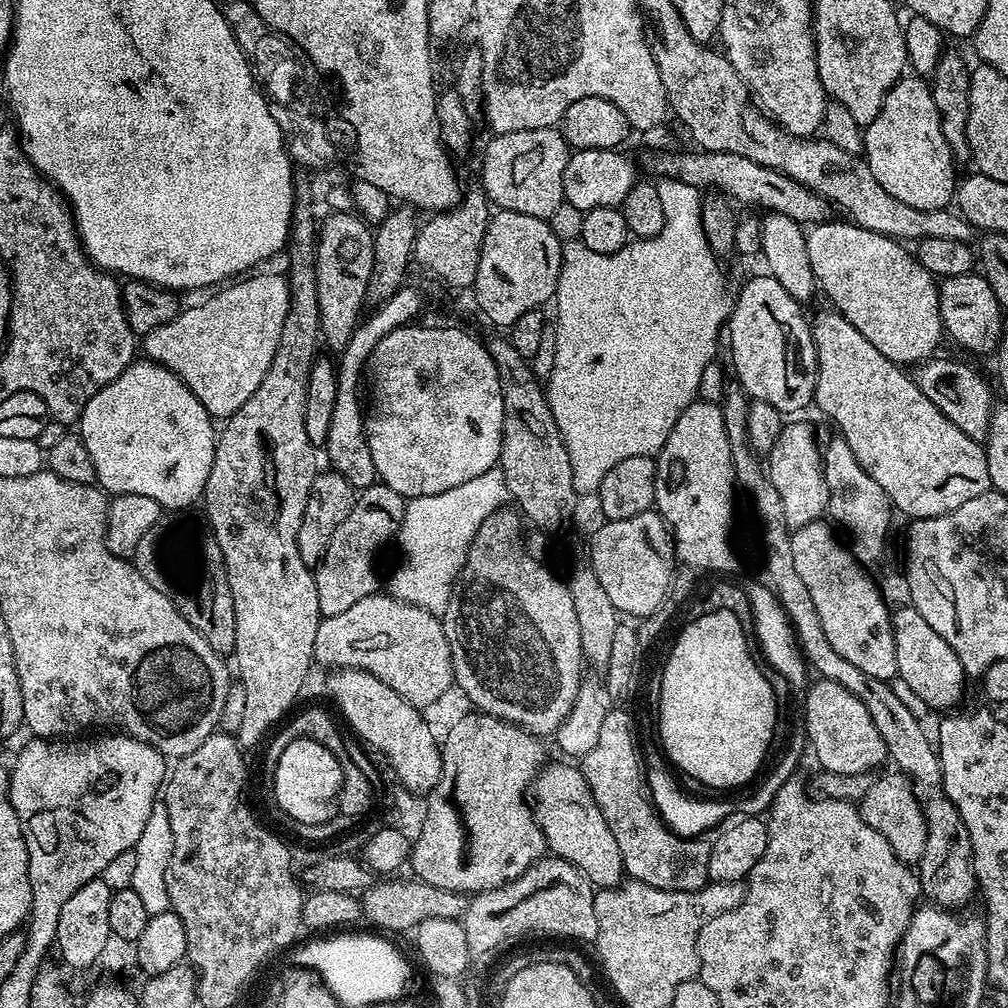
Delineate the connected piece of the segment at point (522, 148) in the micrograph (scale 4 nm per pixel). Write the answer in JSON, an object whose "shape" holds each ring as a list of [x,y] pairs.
{"shape":[[[539,128],[538,130],[518,130],[517,132],[511,132],[510,134],[496,134],[491,137],[493,140],[489,142],[484,148],[484,181],[482,181],[482,187],[484,193],[488,195],[489,201],[497,209],[505,212],[517,212],[518,214],[530,214],[534,218],[539,220],[547,220],[548,217],[554,214],[554,210],[558,210],[558,206],[565,203],[564,199],[564,187],[562,186],[562,178],[566,174],[566,162],[570,155],[570,149],[568,144],[564,140],[563,132],[556,128]]]}

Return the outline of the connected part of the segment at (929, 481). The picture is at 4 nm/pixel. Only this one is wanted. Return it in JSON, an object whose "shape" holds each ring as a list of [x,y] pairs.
{"shape":[[[835,310],[820,312],[811,317],[812,337],[816,343],[816,394],[815,407],[820,407],[836,423],[835,431],[854,450],[858,466],[886,490],[886,498],[893,509],[912,520],[931,516],[944,516],[950,510],[958,510],[962,502],[978,498],[978,494],[992,488],[988,454],[981,441],[970,438],[918,390],[911,375],[901,365],[886,358],[882,350],[877,350],[845,316]]]}

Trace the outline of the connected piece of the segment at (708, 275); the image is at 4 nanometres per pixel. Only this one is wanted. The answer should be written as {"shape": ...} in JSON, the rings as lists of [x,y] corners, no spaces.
{"shape":[[[661,179],[658,184],[662,194],[662,206],[666,214],[666,222],[657,236],[636,238],[628,243],[622,250],[614,254],[594,254],[590,246],[582,241],[569,240],[563,245],[562,266],[560,277],[554,297],[556,313],[556,353],[554,354],[554,370],[546,378],[546,395],[548,405],[556,419],[558,430],[564,439],[564,445],[568,447],[570,454],[570,466],[577,493],[595,493],[599,489],[602,478],[622,462],[622,458],[634,458],[635,456],[655,457],[660,448],[670,438],[670,430],[674,430],[674,422],[686,410],[689,404],[698,396],[698,382],[702,378],[702,370],[717,359],[716,339],[721,339],[725,331],[729,316],[732,315],[733,297],[728,296],[728,284],[724,281],[724,272],[720,269],[718,253],[712,243],[706,238],[702,230],[702,218],[700,217],[701,189],[690,186],[681,180]]]}

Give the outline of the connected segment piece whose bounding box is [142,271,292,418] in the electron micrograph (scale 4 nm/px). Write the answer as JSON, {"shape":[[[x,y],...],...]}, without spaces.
{"shape":[[[259,272],[221,287],[217,296],[212,296],[185,312],[184,309],[177,311],[173,320],[147,333],[142,340],[143,355],[170,369],[192,391],[194,398],[202,402],[204,409],[213,418],[233,416],[239,408],[246,406],[246,398],[250,398],[250,394],[254,394],[258,386],[262,386],[262,378],[266,378],[270,362],[274,362],[274,354],[282,338],[282,326],[286,326],[286,314],[292,301],[288,276],[279,276],[276,272]]]}

